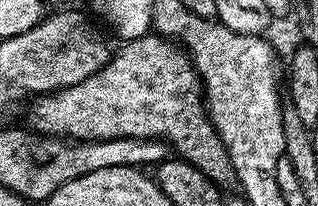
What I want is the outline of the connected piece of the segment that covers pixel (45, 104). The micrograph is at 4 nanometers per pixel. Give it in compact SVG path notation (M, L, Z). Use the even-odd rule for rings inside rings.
M148 34L138 40L126 40L120 47L98 72L91 74L91 78L83 78L83 82L75 86L36 97L32 101L32 131L43 136L60 136L71 140L118 140L124 136L137 140L156 138L171 148L173 144L178 157L203 170L203 174L207 174L207 178L217 185L225 186L228 180L232 181L231 158L213 128L203 99L201 77L188 55L174 41L156 34Z

